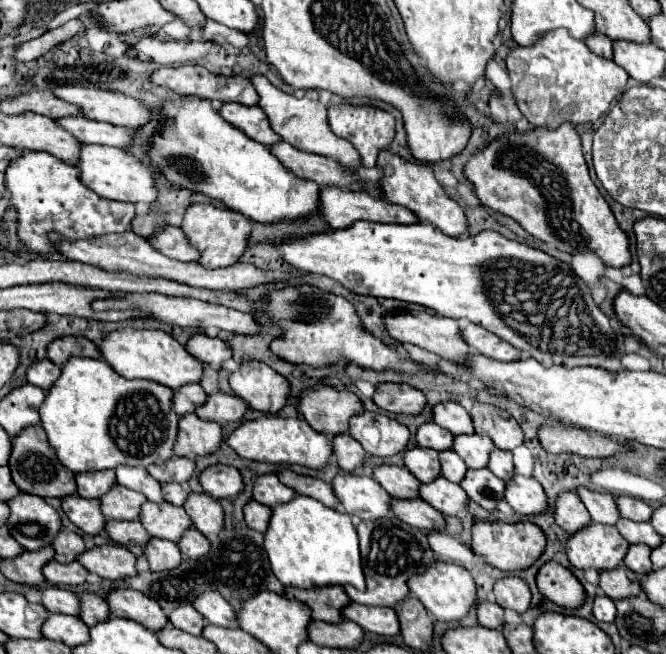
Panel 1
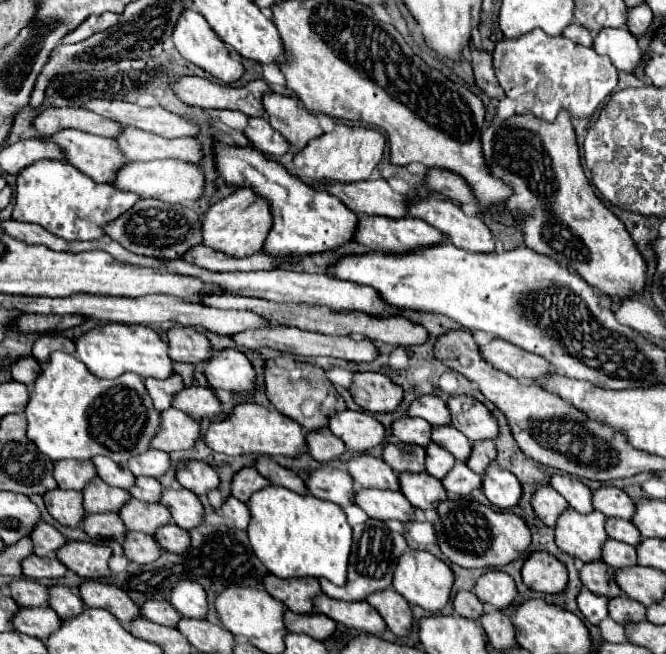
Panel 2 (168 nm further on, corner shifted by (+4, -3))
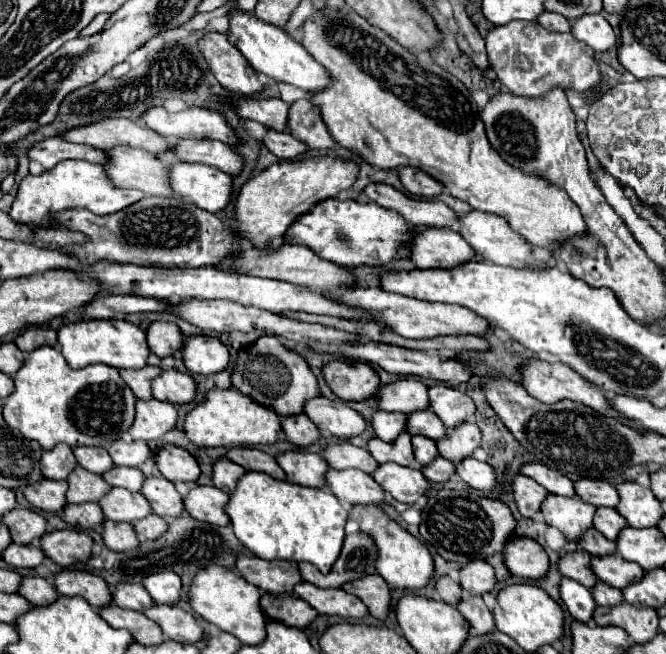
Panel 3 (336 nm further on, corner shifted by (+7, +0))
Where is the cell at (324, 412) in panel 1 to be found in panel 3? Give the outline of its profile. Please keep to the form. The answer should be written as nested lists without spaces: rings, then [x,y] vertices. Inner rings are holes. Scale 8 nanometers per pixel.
[[[263,336],[239,352],[239,360],[233,368],[233,388],[259,404],[273,408],[279,416],[297,416],[303,412],[307,400],[321,396],[317,378],[305,358],[281,346],[275,336]]]

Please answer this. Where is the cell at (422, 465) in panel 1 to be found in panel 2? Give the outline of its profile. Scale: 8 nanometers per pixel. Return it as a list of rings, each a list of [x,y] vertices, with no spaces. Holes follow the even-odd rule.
[[[386,443],[384,451],[382,451],[382,459],[396,471],[412,471],[412,473],[420,473],[424,471],[424,447],[420,445],[396,445],[396,443]]]

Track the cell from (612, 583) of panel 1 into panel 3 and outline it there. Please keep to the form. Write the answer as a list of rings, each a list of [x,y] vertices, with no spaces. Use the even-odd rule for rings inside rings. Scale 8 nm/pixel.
[[[585,550],[567,552],[559,560],[559,570],[563,576],[583,584],[585,588],[593,588],[597,584],[597,576],[591,572],[591,554]]]

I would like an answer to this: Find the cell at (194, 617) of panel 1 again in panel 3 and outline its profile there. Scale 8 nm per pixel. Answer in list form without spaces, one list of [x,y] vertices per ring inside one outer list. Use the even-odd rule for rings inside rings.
[[[119,584],[113,592],[113,602],[121,608],[139,610],[139,612],[155,606],[149,592],[141,584]]]

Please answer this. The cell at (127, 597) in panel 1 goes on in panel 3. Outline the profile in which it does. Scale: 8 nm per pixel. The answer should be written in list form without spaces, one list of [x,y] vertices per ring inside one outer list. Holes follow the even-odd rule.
[[[83,570],[59,572],[55,576],[55,588],[63,596],[81,596],[95,608],[103,608],[113,602],[113,594],[107,582],[101,576]]]

